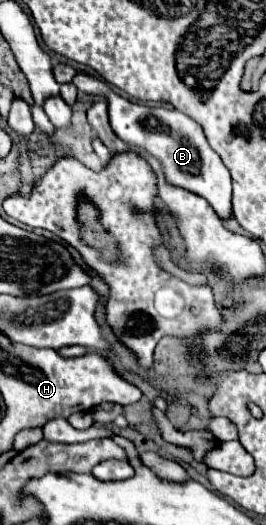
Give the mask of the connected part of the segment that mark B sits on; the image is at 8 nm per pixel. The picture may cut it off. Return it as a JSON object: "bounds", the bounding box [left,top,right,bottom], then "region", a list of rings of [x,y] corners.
{"bounds":[74,72,232,220],"region":[[[78,72],[74,78],[74,84],[78,90],[86,94],[102,94],[108,100],[108,116],[110,116],[110,126],[114,134],[124,140],[130,148],[136,146],[150,156],[154,156],[162,164],[164,178],[180,186],[184,190],[190,190],[204,200],[216,210],[216,214],[222,220],[232,218],[232,184],[230,184],[230,172],[220,160],[220,156],[210,148],[206,142],[206,136],[202,132],[202,126],[194,122],[190,116],[174,110],[174,108],[148,108],[136,102],[130,102],[122,96],[118,96],[104,80],[88,76]]]}

